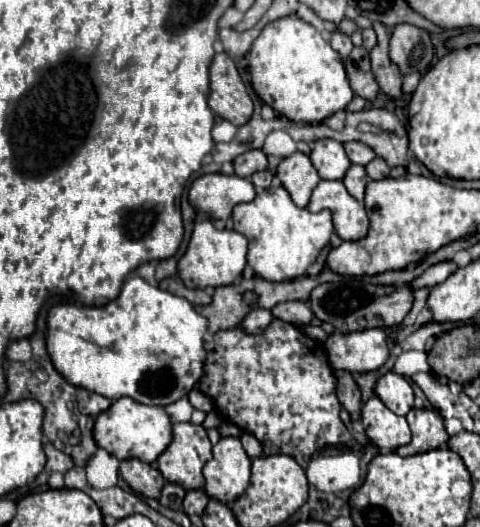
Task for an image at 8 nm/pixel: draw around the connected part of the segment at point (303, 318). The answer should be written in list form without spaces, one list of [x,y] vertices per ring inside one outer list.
[[[288,301],[288,303],[282,303],[282,305],[274,305],[274,309],[270,309],[270,311],[276,319],[298,325],[298,327],[308,325],[310,319],[312,319],[310,307],[304,301]]]

